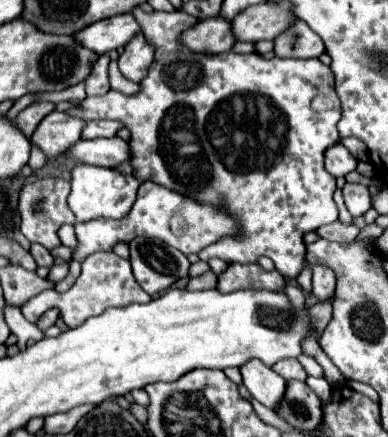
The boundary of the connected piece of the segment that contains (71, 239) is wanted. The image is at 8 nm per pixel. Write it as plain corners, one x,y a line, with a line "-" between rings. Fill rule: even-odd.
64,224
60,230
58,230
58,236
62,240
62,244
74,248
76,246
76,232
74,232
74,226
72,224

